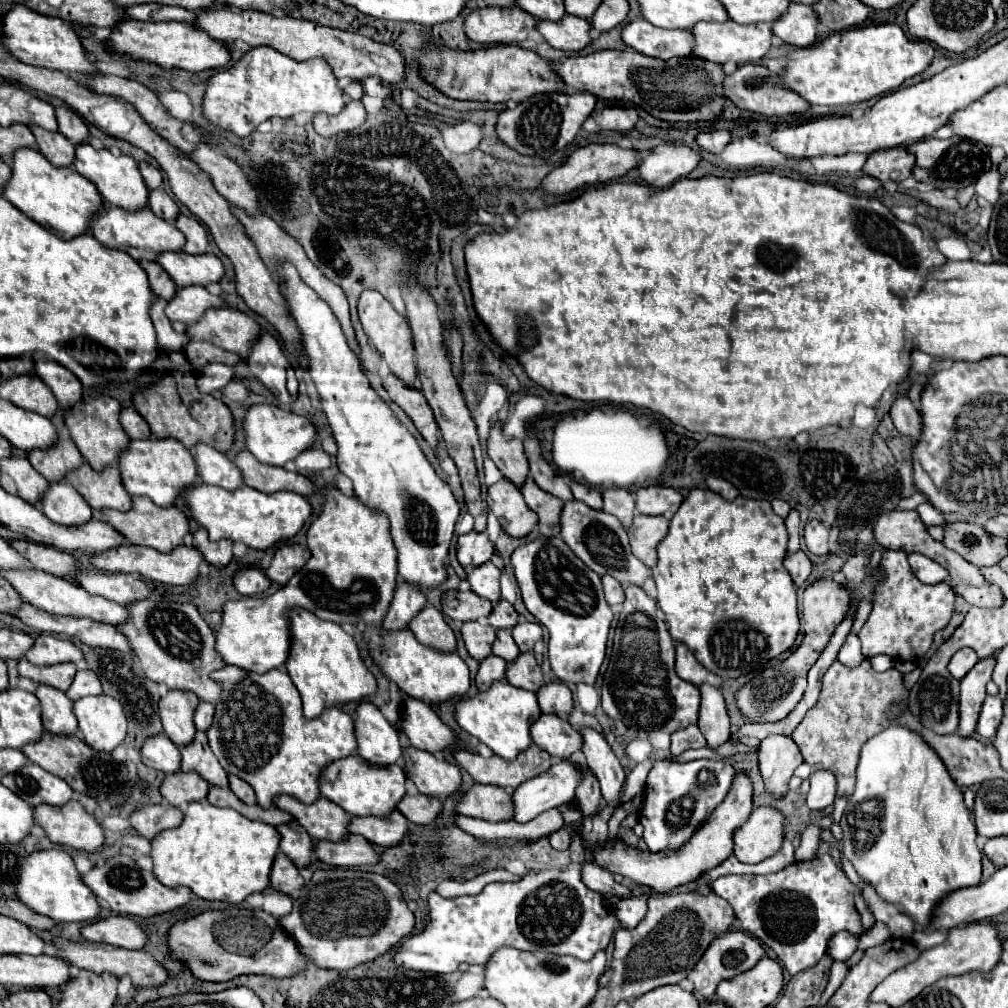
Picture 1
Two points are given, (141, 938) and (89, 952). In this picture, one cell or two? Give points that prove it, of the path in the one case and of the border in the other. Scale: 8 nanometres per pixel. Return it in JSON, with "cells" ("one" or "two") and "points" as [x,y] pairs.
{"cells":"two","points":[[82,938],[85,938],[87,941],[92,941],[93,943],[108,943],[109,945],[114,945],[115,947],[122,947],[123,949],[147,949]]}

